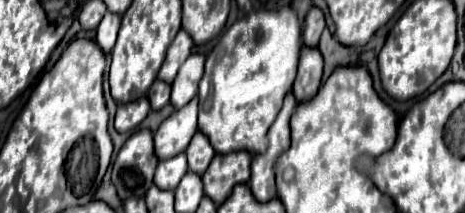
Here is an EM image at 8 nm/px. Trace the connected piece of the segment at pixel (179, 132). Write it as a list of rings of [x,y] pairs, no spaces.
[[[194,97],[182,109],[176,109],[168,119],[164,119],[154,133],[154,147],[158,159],[170,159],[178,151],[186,151],[192,135],[198,131],[198,97]]]

